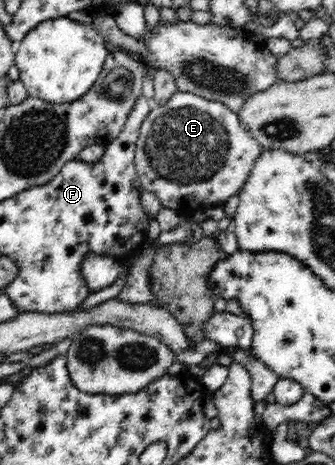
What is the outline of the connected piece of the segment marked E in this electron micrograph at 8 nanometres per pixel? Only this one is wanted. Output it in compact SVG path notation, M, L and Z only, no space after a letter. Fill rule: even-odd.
M176 91L162 106L152 109L143 120L136 141L135 169L141 188L153 192L164 207L174 210L188 207L194 211L224 204L228 198L239 194L262 151L263 147L242 126L237 113L227 106L202 98L192 91Z

